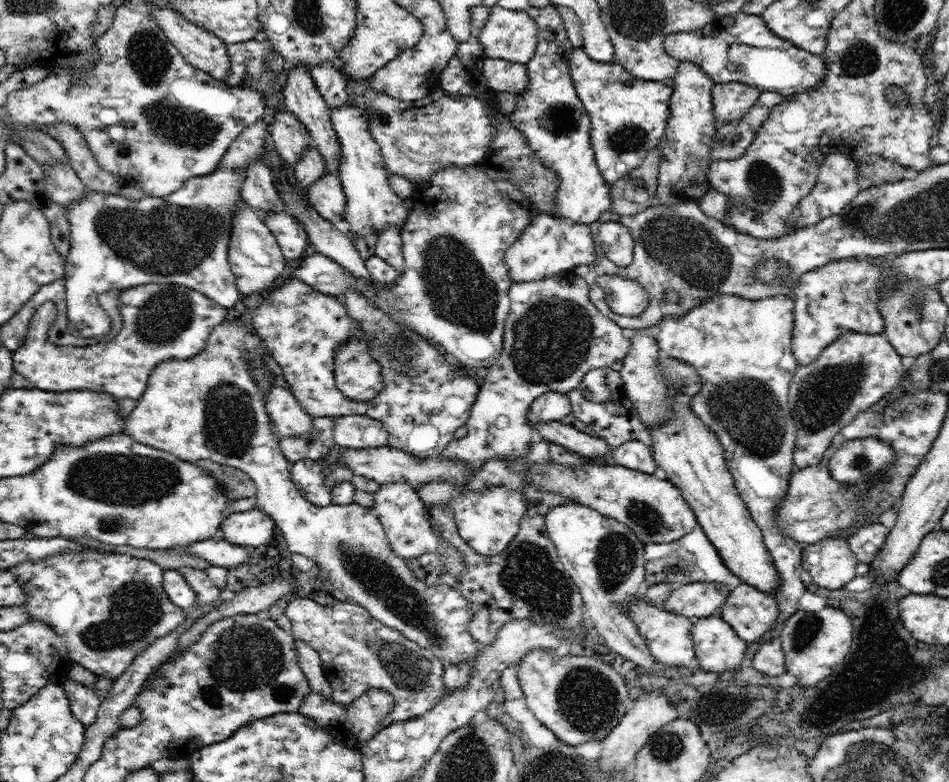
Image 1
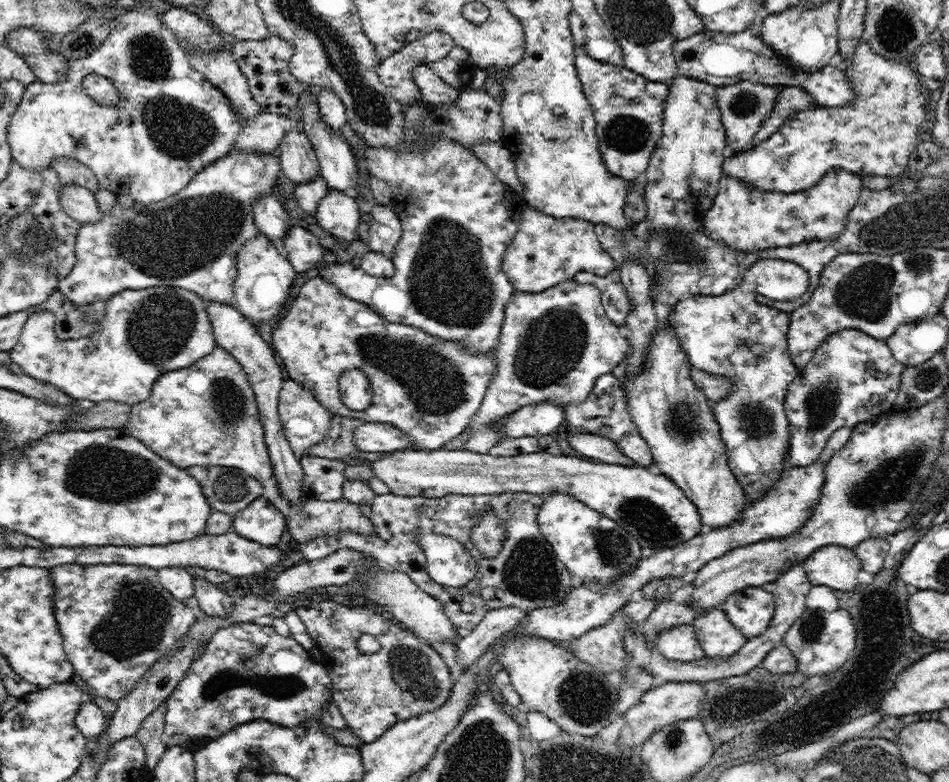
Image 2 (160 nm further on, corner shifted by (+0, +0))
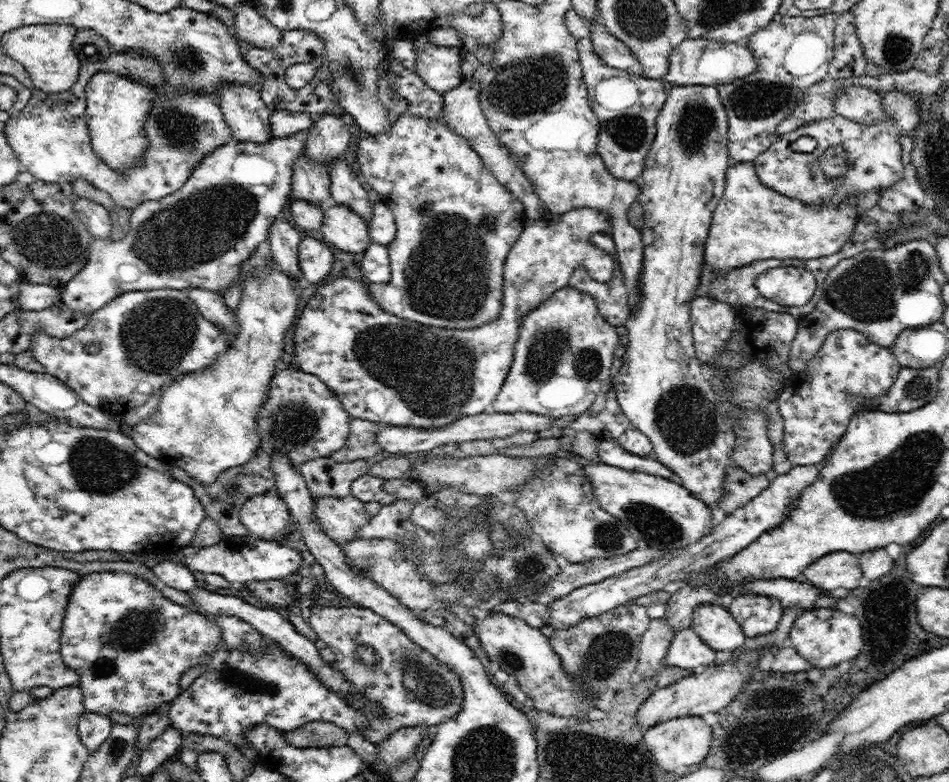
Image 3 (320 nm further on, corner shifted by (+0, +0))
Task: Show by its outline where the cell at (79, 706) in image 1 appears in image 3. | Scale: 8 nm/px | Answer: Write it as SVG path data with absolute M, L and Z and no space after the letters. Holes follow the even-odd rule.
M85 710L80 714L77 724L78 734L89 752L98 750L104 744L110 734L113 723L109 717L95 712Z

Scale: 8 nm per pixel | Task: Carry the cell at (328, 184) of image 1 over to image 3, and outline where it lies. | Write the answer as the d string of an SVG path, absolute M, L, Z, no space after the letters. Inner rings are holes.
M333 204L324 211L323 238L342 252L364 254L371 243L368 230L368 223L343 204Z

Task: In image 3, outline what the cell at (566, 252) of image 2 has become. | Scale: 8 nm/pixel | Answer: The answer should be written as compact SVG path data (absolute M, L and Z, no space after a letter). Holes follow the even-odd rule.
M584 207L583 209L570 210L565 214L548 214L544 219L538 221L525 220L525 228L520 232L518 240L514 243L514 246L508 252L504 264L504 276L503 276L503 296L502 307L499 310L498 318L495 318L492 322L487 322L486 325L479 326L478 328L467 329L448 329L440 328L436 325L428 326L416 321L408 321L405 318L400 318L393 315L386 310L382 310L380 305L376 304L374 297L370 295L368 288L370 283L364 283L360 279L350 279L348 277L340 277L333 280L331 283L322 283L322 286L310 297L306 305L303 305L304 309L297 322L297 325L293 325L291 331L291 339L293 341L292 346L296 353L296 367L304 371L304 373L316 375L334 394L340 399L340 403L348 412L352 418L358 418L362 420L369 420L375 423L381 423L383 426L408 426L408 427L420 427L421 429L432 429L441 427L463 416L470 416L480 414L484 412L484 409L489 404L493 404L496 400L496 396L500 392L500 388L508 376L508 370L512 366L514 361L514 346L516 340L518 340L518 332L520 332L520 318L524 318L524 314L528 314L530 310L540 306L542 302L548 300L556 290L560 290L569 284L572 273L582 266L586 268L587 273L590 274L594 280L600 283L608 282L615 273L616 260L606 253L601 248L598 248L591 239L592 234L598 232L610 232L612 230L612 224L606 214L601 214L600 210L594 210L590 207Z

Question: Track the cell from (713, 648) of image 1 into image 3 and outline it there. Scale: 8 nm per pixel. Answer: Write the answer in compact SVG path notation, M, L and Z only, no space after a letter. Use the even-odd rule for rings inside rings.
M714 603L697 606L691 628L714 651L739 651L747 637L730 611Z

